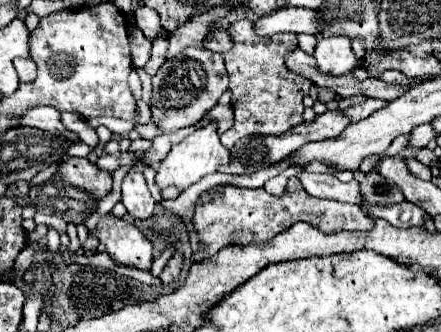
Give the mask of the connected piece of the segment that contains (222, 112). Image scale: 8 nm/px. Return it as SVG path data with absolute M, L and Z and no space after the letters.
M215 106L207 114L207 124L209 122L217 122L217 132L223 134L233 124L233 110L231 110L231 106Z

